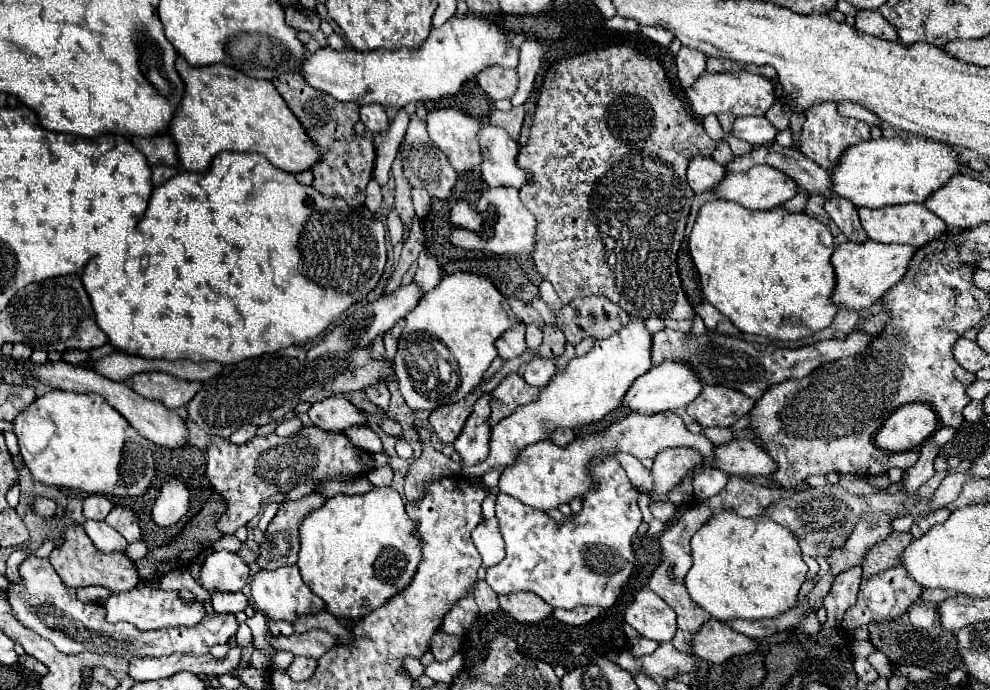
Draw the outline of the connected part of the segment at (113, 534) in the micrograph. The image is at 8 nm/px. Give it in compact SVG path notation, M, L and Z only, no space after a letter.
M86 521L84 529L88 533L88 537L96 543L96 549L102 553L126 553L128 541L118 535L116 529L112 529L110 525L106 525L104 521Z

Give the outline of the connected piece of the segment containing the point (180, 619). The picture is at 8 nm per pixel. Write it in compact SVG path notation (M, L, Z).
M146 587L134 591L122 591L122 593L114 593L106 603L106 619L110 623L118 623L118 621L128 621L132 625L136 625L140 631L156 631L156 629L164 629L164 627L176 627L176 625L184 625L184 627L194 627L198 625L204 617L206 617L206 609L198 603L198 601L184 601L180 599L180 595L176 591L150 591Z

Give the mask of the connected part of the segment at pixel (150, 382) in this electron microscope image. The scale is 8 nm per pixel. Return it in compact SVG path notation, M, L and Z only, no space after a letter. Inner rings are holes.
M146 371L130 377L126 381L138 395L146 399L156 399L168 409L184 407L202 387L198 381L182 381L164 371Z

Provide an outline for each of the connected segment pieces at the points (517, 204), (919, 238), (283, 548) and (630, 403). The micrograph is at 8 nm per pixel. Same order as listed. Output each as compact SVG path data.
M492 187L492 189L482 193L476 209L478 209L478 215L482 217L480 229L474 233L474 231L456 227L448 237L454 247L480 249L480 251L490 251L490 253L496 253L496 255L532 253L536 223L534 223L534 217L530 215L530 211L524 209L524 205L518 197L518 189L514 189L514 187Z
M906 203L906 205L882 207L882 209L860 207L858 213L866 235L872 241L880 241L880 243L900 243L918 249L930 243L932 239L940 239L940 235L946 233L946 223L942 223L942 219L938 219L924 203Z
M310 493L298 501L286 501L276 517L270 521L264 541L260 543L260 557L256 559L256 565L260 569L280 569L280 567L294 565L298 559L298 527L302 519L318 509L324 503L322 497Z
M666 359L660 365L650 367L642 377L638 377L632 383L622 405L632 411L638 411L638 413L676 411L676 409L682 409L688 403L692 403L700 391L702 391L702 379L698 379L698 373L694 371L694 367L690 367L690 363L686 363L682 359Z

